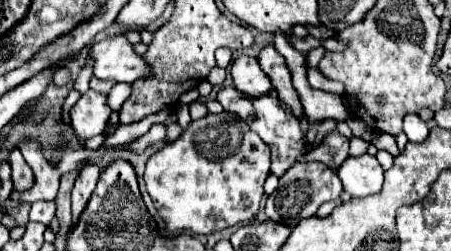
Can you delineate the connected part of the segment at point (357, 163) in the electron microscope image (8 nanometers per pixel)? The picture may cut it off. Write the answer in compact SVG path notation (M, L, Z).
M361 154L357 158L347 158L339 168L339 178L343 192L351 198L365 198L377 194L383 186L383 168L375 156Z

